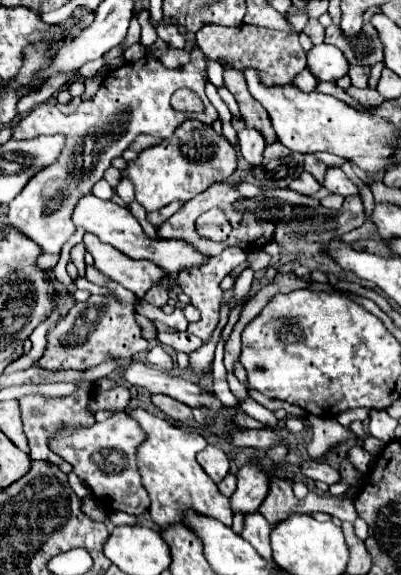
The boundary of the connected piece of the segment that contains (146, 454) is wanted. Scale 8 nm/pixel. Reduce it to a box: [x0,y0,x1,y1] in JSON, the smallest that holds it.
[128,410,232,530]

